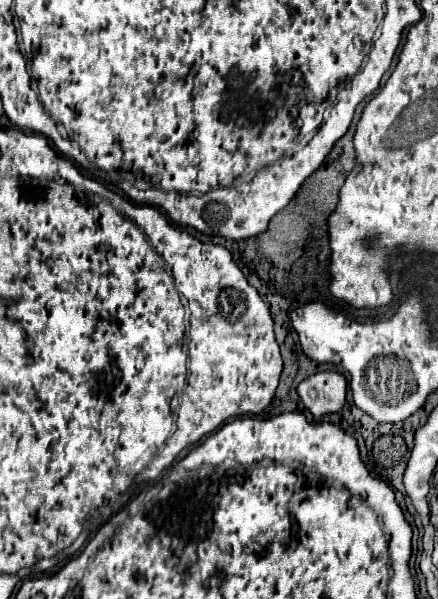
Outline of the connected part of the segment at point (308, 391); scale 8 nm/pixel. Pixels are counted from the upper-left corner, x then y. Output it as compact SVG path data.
M319 372L297 386L299 398L305 408L321 420L325 414L339 412L347 398L347 380L337 372Z

